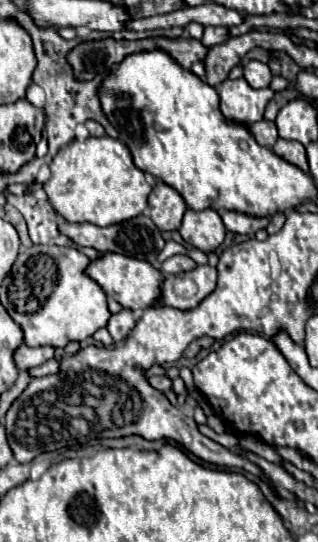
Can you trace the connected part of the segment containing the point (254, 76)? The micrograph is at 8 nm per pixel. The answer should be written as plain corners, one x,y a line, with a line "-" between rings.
250,61
244,67
244,79
248,81
250,87
262,89
262,87
268,87
270,85
272,73
270,73
270,69
268,69
266,63
262,63
262,61

